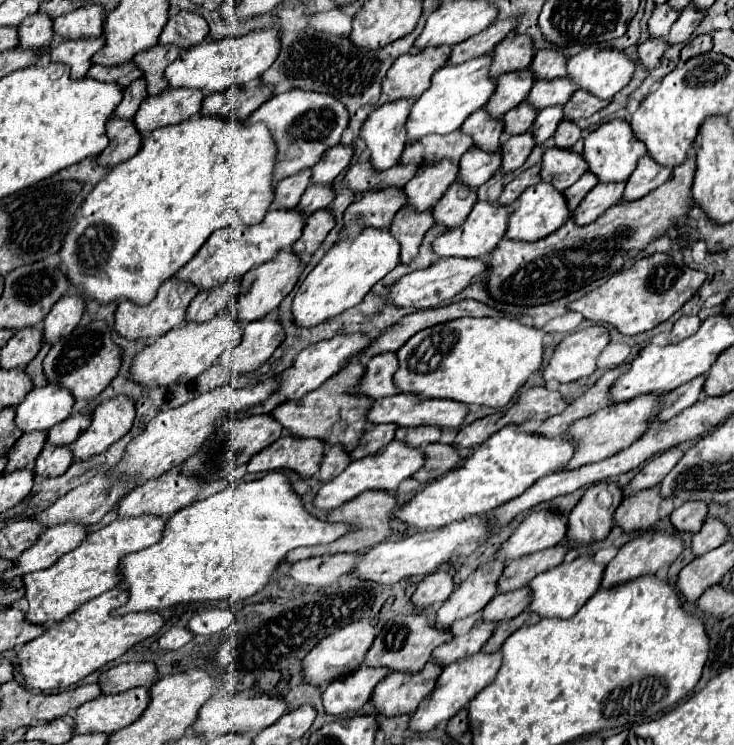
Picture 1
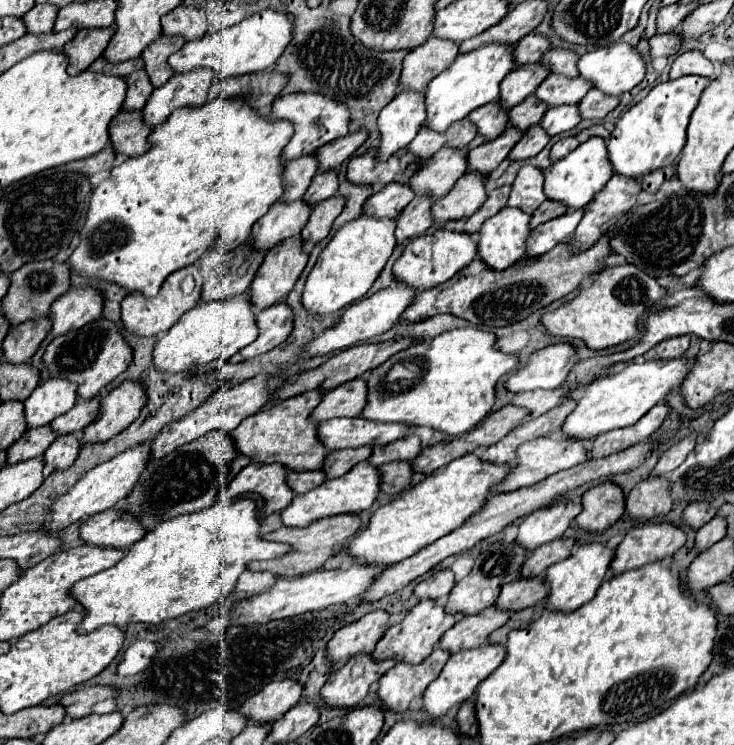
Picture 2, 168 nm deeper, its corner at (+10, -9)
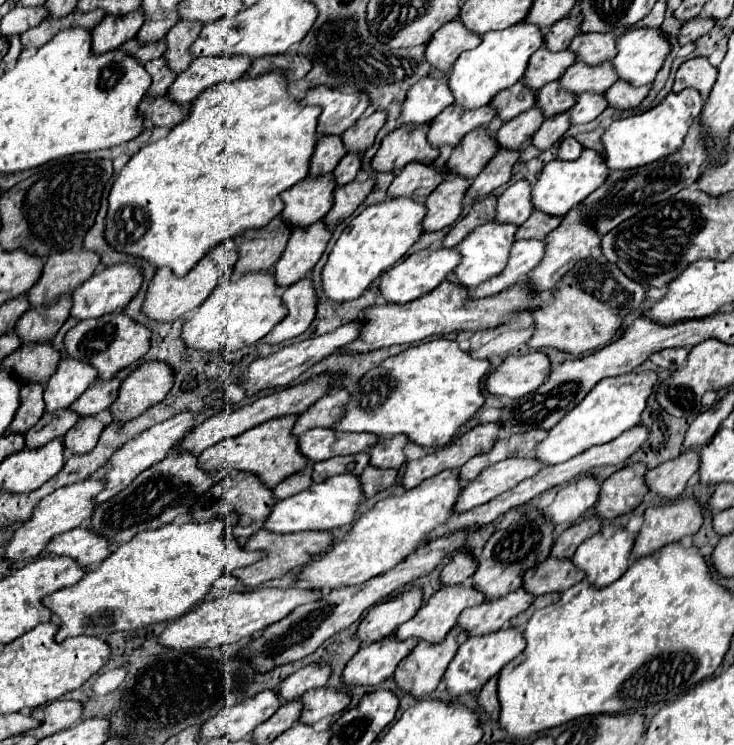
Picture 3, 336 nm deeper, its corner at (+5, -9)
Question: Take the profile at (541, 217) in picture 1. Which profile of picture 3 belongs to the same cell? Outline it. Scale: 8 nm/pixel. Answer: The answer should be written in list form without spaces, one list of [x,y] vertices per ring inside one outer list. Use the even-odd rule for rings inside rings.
[[[487,222],[479,228],[475,228],[461,244],[457,244],[457,250],[461,254],[461,262],[459,266],[453,270],[453,282],[465,286],[465,288],[475,288],[477,284],[497,276],[509,258],[509,250],[515,242],[513,234],[515,234],[517,226],[515,224],[495,224],[495,222]]]

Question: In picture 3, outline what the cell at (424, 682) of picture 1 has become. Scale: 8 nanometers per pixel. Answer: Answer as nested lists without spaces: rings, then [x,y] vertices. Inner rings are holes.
[[[459,626],[449,630],[449,636],[441,644],[425,644],[421,640],[413,652],[403,658],[395,670],[397,686],[411,692],[413,696],[429,694],[437,688],[457,648],[467,640],[467,632]]]

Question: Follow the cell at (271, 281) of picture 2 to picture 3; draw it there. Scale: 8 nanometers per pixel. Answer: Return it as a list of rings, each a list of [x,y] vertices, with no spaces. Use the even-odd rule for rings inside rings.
[[[317,220],[311,226],[293,230],[281,260],[275,264],[275,280],[279,288],[287,288],[305,278],[323,256],[329,240],[331,232],[325,220]]]

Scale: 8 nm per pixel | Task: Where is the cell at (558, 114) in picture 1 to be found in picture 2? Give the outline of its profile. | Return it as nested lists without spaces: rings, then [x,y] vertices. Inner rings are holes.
[[[556,106],[548,108],[540,120],[540,126],[548,132],[548,136],[558,136],[562,132],[572,130],[580,122],[578,106]]]

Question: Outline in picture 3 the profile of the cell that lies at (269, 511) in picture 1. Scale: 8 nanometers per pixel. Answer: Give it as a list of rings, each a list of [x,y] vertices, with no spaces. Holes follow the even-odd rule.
[[[217,518],[205,524],[165,524],[159,530],[139,532],[77,584],[45,596],[41,604],[59,618],[55,640],[63,642],[71,636],[105,638],[117,630],[137,630],[189,612],[211,590],[215,578],[261,558],[261,552],[245,552],[237,542],[231,542],[225,536],[225,524]]]

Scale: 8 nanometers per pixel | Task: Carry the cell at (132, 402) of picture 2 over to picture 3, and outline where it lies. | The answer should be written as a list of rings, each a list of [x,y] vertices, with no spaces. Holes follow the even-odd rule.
[[[159,360],[143,362],[121,384],[117,400],[111,404],[113,420],[133,420],[149,406],[161,402],[173,386],[173,370]]]

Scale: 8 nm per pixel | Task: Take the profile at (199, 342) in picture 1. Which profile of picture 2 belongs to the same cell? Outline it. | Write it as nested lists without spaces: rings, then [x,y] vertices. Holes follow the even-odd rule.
[[[248,294],[228,298],[224,302],[200,302],[186,312],[162,338],[158,338],[152,350],[152,364],[158,372],[178,374],[196,366],[204,366],[216,358],[232,358],[244,346],[256,340],[256,316]]]

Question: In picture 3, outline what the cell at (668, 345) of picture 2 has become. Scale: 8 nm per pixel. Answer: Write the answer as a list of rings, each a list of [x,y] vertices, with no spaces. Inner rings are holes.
[[[667,348],[667,350],[653,354],[651,362],[667,370],[677,370],[687,360],[687,354],[689,354],[687,348]]]

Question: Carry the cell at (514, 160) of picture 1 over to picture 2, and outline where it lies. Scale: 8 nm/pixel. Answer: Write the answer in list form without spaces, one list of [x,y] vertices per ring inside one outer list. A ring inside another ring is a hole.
[[[536,124],[536,126],[528,128],[522,134],[520,142],[516,142],[516,146],[512,148],[512,152],[508,154],[508,160],[516,162],[516,160],[532,158],[532,156],[536,156],[548,144],[548,140],[550,140],[550,136],[540,128],[540,124]]]

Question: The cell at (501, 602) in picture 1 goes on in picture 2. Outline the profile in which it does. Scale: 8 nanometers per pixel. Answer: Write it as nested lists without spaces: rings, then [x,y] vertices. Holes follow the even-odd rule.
[[[528,578],[528,580],[516,580],[510,584],[504,584],[496,608],[504,608],[508,612],[518,612],[524,608],[530,608],[534,604],[540,604],[546,598],[548,590],[542,582],[542,578]]]

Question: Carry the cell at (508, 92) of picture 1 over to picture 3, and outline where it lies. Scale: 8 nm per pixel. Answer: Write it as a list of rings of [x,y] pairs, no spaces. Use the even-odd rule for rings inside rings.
[[[541,46],[529,60],[529,68],[523,76],[525,84],[533,90],[539,90],[541,86],[545,86],[547,82],[559,80],[565,70],[569,66],[575,64],[575,56],[569,50],[561,50],[561,52],[551,52],[545,46]]]

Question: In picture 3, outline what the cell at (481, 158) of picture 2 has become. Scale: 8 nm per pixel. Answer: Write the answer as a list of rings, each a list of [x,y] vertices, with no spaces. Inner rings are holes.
[[[537,106],[529,108],[525,114],[519,114],[501,126],[501,130],[497,132],[499,146],[507,150],[519,150],[521,144],[527,142],[541,128],[543,122],[543,112]]]

